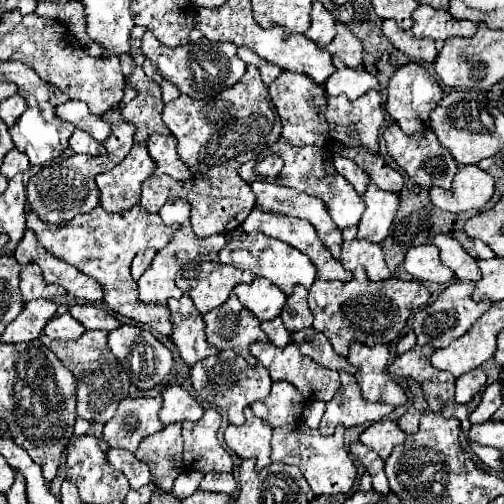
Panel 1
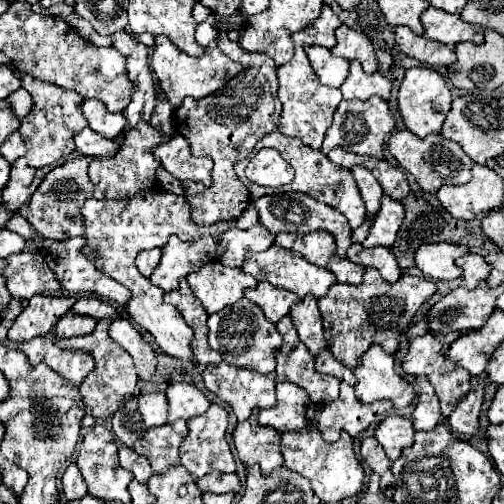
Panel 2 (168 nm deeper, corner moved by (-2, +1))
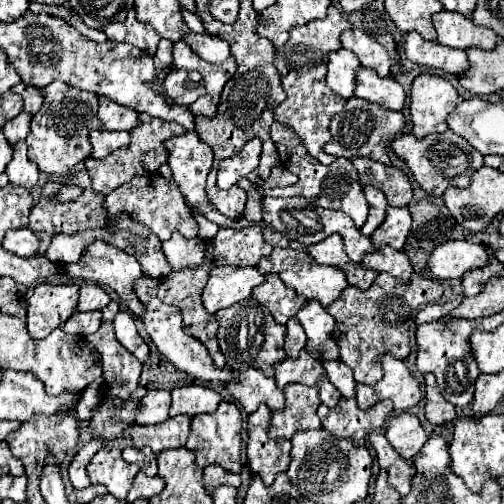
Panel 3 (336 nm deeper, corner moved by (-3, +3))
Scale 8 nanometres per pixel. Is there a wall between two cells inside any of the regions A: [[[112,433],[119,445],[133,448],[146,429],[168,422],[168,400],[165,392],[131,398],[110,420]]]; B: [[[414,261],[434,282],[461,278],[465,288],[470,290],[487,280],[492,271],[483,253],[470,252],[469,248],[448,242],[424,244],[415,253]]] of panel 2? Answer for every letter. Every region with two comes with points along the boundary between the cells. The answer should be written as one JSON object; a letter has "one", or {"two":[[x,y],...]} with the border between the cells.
{"A":"one","B":{"two":[[470,252],[460,256],[455,261],[461,270],[461,278]]}}

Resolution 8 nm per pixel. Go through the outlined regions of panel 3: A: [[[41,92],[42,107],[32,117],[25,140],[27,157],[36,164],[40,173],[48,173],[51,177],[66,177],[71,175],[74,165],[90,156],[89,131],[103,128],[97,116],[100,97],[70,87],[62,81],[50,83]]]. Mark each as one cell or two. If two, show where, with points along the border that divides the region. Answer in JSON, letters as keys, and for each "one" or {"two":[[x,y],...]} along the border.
{"A":"one"}

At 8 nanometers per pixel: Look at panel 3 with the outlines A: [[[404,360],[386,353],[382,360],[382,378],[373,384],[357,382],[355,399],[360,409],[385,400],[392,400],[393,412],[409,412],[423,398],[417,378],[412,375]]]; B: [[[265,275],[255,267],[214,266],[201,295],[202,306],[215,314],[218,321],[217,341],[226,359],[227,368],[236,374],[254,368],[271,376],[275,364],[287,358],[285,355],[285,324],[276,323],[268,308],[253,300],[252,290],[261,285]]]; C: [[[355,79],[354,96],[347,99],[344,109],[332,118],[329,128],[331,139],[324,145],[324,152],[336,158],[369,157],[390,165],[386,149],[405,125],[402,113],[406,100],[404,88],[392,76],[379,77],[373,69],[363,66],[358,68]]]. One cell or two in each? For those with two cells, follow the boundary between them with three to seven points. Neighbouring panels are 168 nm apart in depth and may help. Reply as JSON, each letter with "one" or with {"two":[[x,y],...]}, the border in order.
{"A":"one","B":{"two":[[251,298],[225,306],[214,313]]},"C":{"two":[[354,96],[378,103],[401,112]]}}

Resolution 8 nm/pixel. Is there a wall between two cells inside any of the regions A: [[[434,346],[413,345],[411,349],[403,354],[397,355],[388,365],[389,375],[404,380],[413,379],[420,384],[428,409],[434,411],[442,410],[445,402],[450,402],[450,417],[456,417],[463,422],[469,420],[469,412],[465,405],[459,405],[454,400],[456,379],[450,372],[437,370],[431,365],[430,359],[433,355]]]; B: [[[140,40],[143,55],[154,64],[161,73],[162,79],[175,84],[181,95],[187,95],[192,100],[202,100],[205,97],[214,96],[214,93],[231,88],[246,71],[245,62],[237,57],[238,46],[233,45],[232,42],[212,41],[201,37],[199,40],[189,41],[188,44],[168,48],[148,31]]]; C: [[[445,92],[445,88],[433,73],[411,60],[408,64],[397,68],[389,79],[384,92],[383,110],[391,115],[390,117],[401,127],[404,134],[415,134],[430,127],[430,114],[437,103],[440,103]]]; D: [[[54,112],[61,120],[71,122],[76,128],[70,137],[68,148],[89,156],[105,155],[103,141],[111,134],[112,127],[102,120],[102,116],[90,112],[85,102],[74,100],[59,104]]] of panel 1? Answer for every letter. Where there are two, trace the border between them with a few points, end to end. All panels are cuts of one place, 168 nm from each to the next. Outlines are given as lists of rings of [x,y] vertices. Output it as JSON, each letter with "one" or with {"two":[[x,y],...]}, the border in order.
{"A":"one","B":"one","C":"one","D":{"two":[[76,129],[86,131],[102,143]]}}

